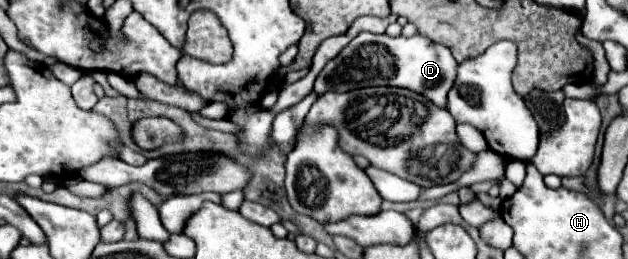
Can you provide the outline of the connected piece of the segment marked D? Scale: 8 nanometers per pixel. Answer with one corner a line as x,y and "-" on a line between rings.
360,32
334,60
324,66
316,78
314,90
318,94
324,94
330,90
348,92
366,86
398,86
426,94
426,98
430,98
436,106
446,106
446,94
454,84
456,68
458,62
450,50
428,40
426,36
416,34
412,38
390,38
386,34

